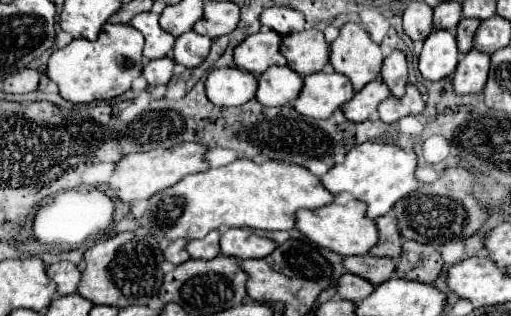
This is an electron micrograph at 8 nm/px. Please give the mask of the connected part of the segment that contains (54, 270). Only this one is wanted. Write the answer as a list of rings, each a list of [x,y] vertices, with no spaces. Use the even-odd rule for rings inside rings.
[[[60,261],[50,265],[48,275],[50,279],[56,281],[58,295],[72,295],[78,289],[78,283],[82,279],[82,271],[70,261]]]

